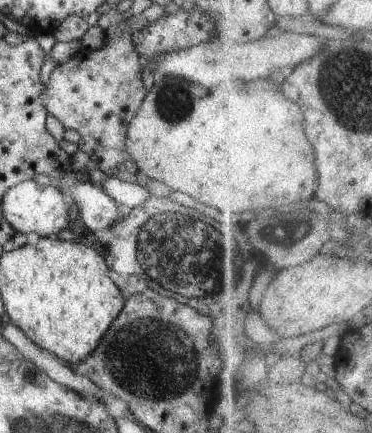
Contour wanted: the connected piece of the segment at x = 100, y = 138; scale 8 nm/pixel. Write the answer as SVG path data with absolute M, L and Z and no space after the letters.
M127 20L111 25L105 30L105 39L101 49L92 51L84 48L69 61L57 64L49 77L49 83L44 86L41 101L47 109L48 115L55 117L65 127L65 130L74 129L81 135L81 140L78 143L79 150L89 156L91 165L100 169L108 177L115 177L120 181L143 186L152 179L141 173L137 163L125 149L125 139L130 122L135 118L147 93L142 81L143 61L133 45L132 33L133 29Z

